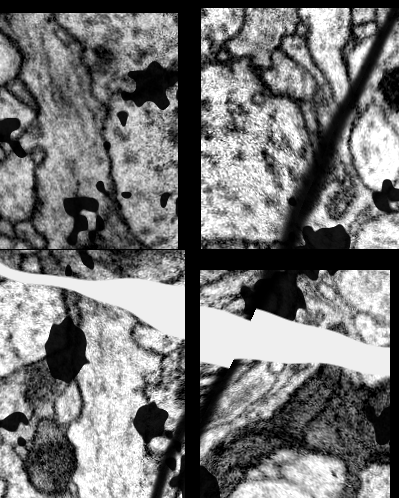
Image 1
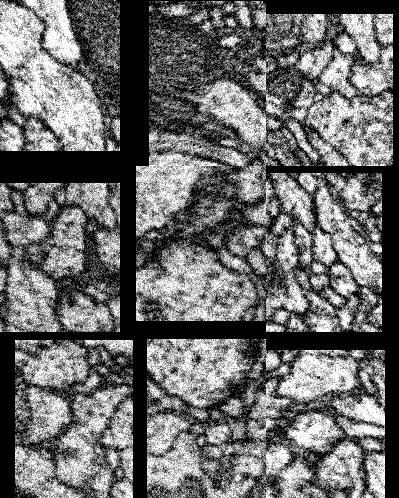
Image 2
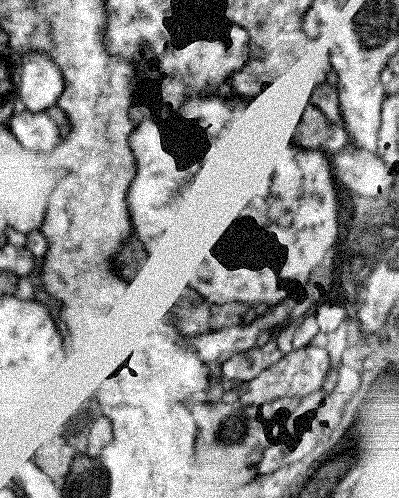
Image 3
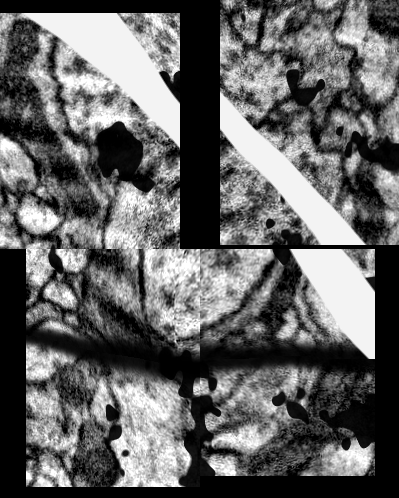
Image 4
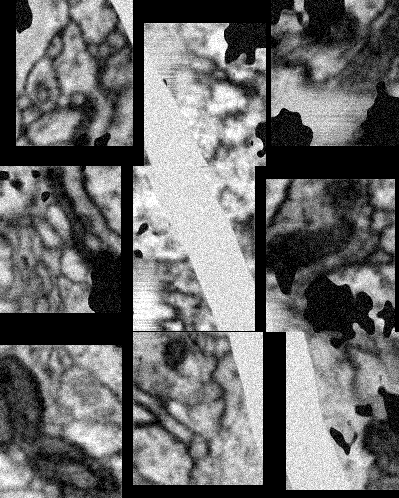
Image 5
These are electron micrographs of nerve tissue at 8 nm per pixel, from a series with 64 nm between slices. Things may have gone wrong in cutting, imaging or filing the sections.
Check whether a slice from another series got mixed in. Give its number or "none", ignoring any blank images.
2

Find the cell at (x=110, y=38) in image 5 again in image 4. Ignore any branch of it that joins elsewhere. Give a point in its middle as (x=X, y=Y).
(x=348, y=100)

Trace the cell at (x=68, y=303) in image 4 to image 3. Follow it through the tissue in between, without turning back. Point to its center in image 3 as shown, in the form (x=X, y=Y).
(x=19, y=261)

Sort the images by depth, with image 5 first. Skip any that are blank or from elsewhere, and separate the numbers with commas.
5, 4, 1, 3

